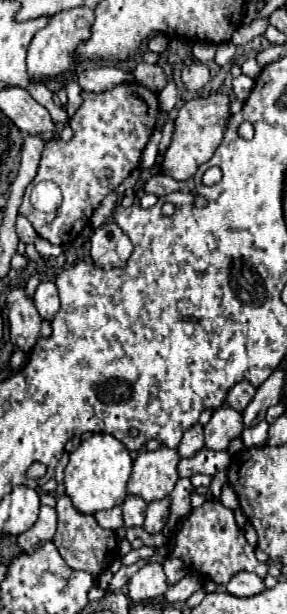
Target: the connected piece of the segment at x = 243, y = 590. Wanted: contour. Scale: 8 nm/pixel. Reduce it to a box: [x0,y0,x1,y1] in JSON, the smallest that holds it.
[226,573,266,597]

